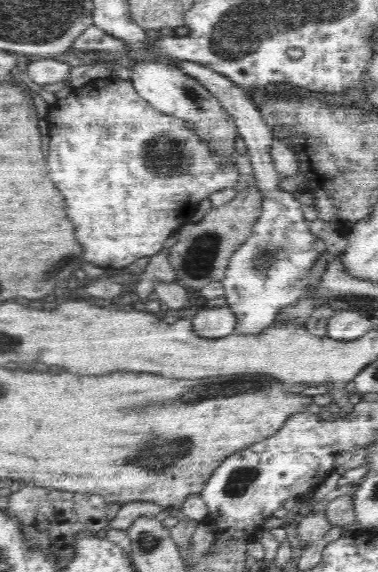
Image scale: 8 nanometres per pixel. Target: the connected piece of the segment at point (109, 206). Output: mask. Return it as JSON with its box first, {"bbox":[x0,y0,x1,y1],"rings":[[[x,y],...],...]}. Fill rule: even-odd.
{"bbox":[48,77,240,269],"rings":[[[114,77],[98,78],[90,82],[79,82],[86,86],[78,86],[78,90],[64,100],[58,100],[52,106],[52,114],[48,116],[50,124],[50,156],[48,156],[48,176],[50,180],[60,188],[64,194],[68,208],[66,214],[76,226],[76,238],[84,248],[84,262],[90,262],[94,266],[100,266],[106,269],[122,269],[143,257],[152,257],[156,255],[165,246],[164,243],[169,236],[177,234],[178,231],[187,224],[189,217],[196,212],[201,200],[210,196],[213,192],[218,192],[224,188],[233,188],[240,178],[238,168],[229,156],[218,156],[213,153],[207,144],[187,126],[182,118],[176,118],[169,114],[164,114],[154,110],[154,107],[144,100],[134,89],[132,81],[123,80]]]}

